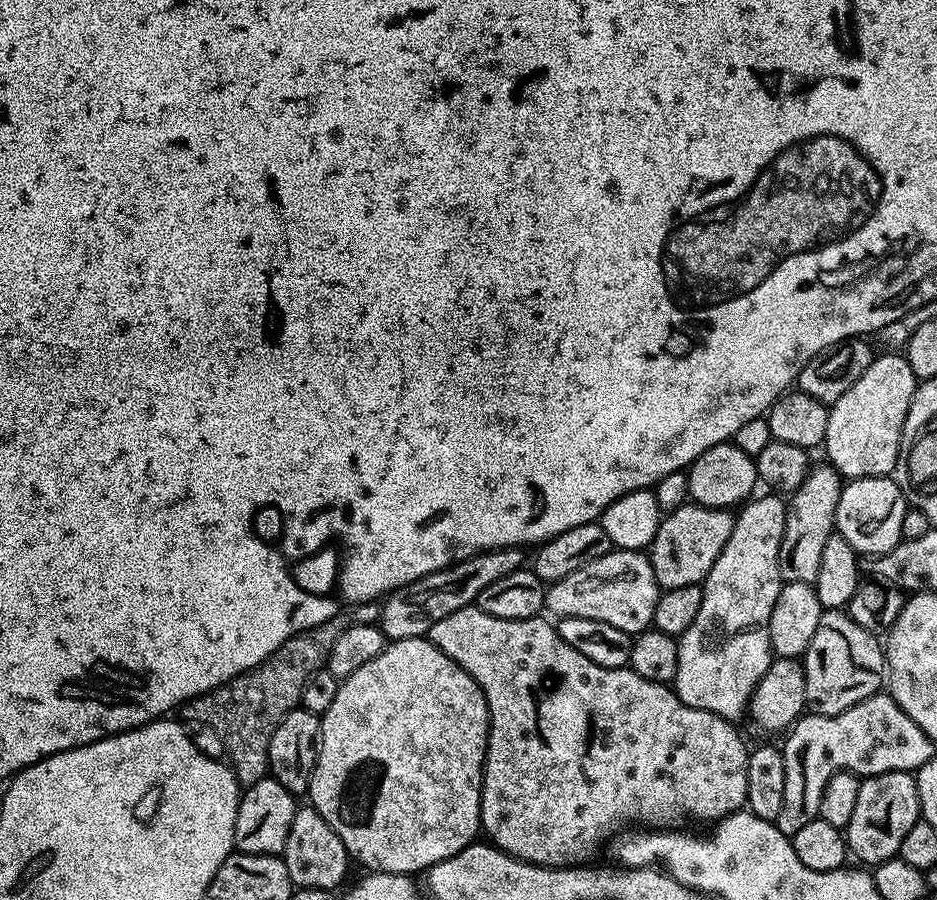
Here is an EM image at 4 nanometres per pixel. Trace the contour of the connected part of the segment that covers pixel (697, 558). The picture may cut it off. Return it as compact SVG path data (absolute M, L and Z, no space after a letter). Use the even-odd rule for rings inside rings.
M695 502L683 504L678 510L667 513L650 545L652 569L661 589L700 584L705 580L735 525L736 516L729 509L707 508Z

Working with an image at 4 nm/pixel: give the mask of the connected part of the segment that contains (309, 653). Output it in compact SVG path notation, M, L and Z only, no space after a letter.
M358 606L337 611L334 618L305 632L297 632L282 642L282 646L258 666L248 668L230 682L183 705L182 720L198 750L227 762L241 785L265 779L270 772L268 751L274 730L284 721L285 714L300 704L302 690L309 678L327 665L330 650L334 650L334 642L338 642L338 634L351 624L365 623L366 616L362 612Z

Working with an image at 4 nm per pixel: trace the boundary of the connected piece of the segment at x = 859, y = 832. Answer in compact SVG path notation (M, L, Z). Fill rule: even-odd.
M883 772L860 780L858 802L854 802L854 814L846 829L846 848L861 860L861 865L875 866L891 860L899 853L902 838L906 838L910 826L921 819L920 799L916 778L910 772Z

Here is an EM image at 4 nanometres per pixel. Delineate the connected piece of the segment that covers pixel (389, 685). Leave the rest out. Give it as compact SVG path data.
M424 636L385 643L378 658L370 658L366 666L358 666L354 674L340 680L338 694L330 702L330 710L320 716L320 749L316 755L316 765L308 783L307 799L311 807L342 838L349 857L365 864L372 872L398 872L401 874L427 873L429 868L473 843L481 835L480 788L484 784L484 755L488 752L488 703L474 678L458 662L454 662L438 646Z

